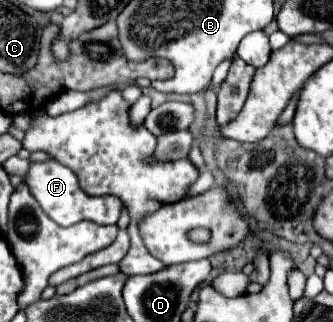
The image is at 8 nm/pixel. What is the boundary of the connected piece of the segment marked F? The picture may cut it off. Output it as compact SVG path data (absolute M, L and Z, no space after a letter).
M52 159L42 161L42 163L32 161L32 165L24 177L24 183L28 185L30 193L34 193L36 201L40 203L44 213L62 227L70 227L74 223L80 223L82 219L90 219L98 225L114 225L120 217L120 211L122 211L122 201L118 197L112 197L112 195L90 197L90 195L86 195L78 185L76 173L70 171L66 165L52 161Z

